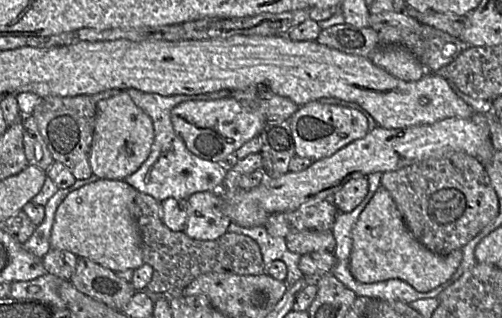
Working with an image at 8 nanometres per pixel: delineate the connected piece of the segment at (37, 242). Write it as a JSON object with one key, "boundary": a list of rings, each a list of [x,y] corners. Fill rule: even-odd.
{"boundary":[[[95,175],[87,179],[76,180],[76,182],[65,189],[59,189],[46,203],[45,216],[43,221],[36,227],[34,233],[29,239],[23,243],[24,249],[31,252],[37,257],[43,257],[50,249],[50,236],[52,225],[55,217],[55,212],[64,200],[64,198],[72,191],[87,185],[91,182],[97,181],[99,178]]]}

